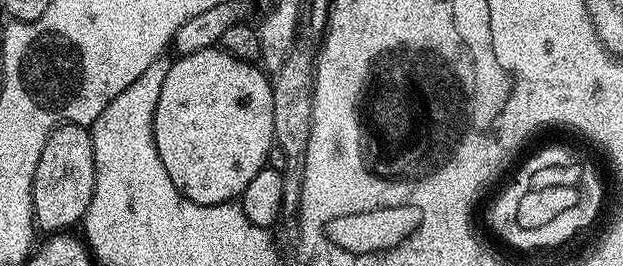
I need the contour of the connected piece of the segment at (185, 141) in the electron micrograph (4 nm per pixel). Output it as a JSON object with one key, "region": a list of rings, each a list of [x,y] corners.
{"region":[[[219,46],[207,47],[198,53],[179,56],[173,62],[172,68],[166,76],[166,81],[163,82],[162,93],[159,94],[157,109],[153,117],[153,137],[157,145],[158,155],[162,159],[162,165],[170,173],[170,181],[174,181],[174,185],[187,199],[198,205],[231,204],[233,201],[239,200],[240,194],[246,189],[246,185],[250,185],[250,180],[266,166],[267,154],[270,153],[276,137],[274,133],[274,93],[272,92],[272,85],[273,80],[257,64],[242,61],[238,57],[226,53]]]}

